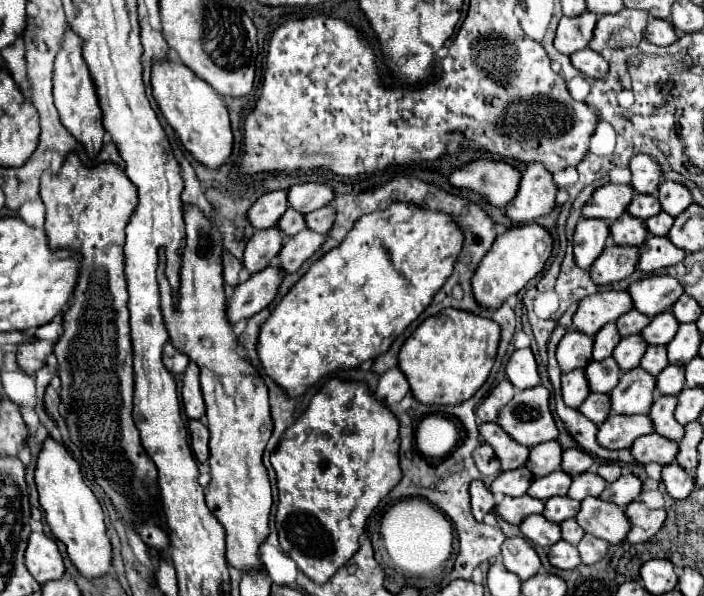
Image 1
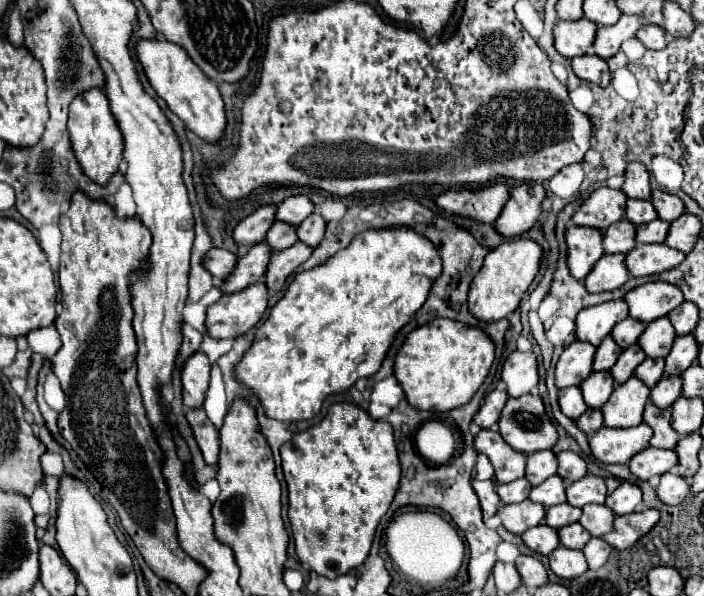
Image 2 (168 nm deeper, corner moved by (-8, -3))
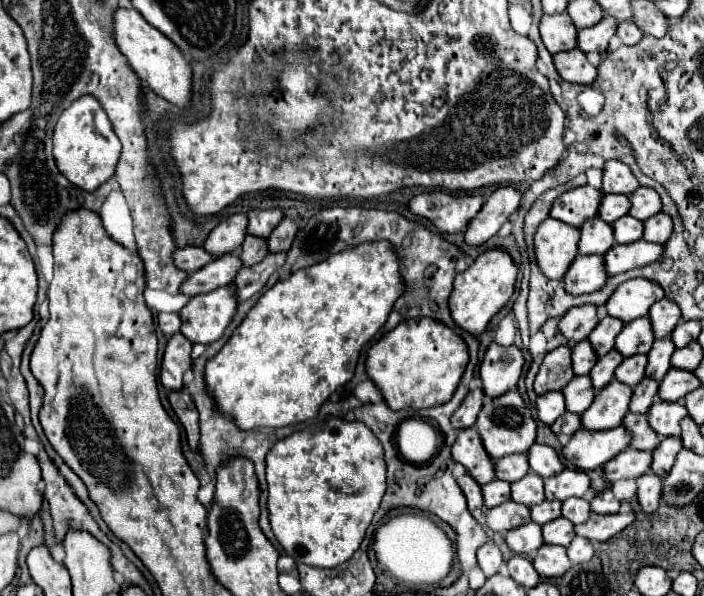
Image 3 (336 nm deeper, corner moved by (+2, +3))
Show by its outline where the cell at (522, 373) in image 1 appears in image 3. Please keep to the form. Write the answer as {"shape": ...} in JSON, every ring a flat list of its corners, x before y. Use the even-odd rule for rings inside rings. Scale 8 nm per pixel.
{"shape":[[493,342,481,362,481,380,483,392,491,398,497,398,513,390,523,372,523,352,517,346,499,346]]}

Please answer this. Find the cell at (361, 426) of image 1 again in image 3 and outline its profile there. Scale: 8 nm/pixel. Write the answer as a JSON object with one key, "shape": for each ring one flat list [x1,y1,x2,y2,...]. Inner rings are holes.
{"shape":[[329,416,321,426,307,426,273,444,267,454,267,508,273,534,283,550,295,558,295,562,317,568,335,568,349,560,381,504,385,494,385,474,383,446,363,422,347,422]]}

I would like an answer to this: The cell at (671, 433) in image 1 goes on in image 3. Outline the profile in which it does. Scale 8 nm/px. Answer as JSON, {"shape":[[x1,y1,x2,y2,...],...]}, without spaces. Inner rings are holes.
{"shape":[[629,412,625,416,625,422,627,430,631,430,633,434,633,440,631,440,631,448,637,448,637,450,645,450,645,452,653,452,661,438,657,436,657,432,651,428,651,424,647,422,647,414,635,414,635,412]]}

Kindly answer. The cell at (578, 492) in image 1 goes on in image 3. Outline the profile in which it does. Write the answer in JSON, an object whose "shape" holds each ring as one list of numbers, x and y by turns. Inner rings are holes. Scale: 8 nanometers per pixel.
{"shape":[[565,468,561,474,555,474,545,480,545,498,547,500,567,500,571,496,587,496,591,480,587,472,579,468]]}

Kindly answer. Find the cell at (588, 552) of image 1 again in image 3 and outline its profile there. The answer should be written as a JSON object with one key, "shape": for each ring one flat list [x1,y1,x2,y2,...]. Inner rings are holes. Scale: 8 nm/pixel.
{"shape":[[575,536,571,546,567,548,567,554,569,554,569,560,573,564,583,564,583,562,589,562,593,558,593,542,583,538,583,536]]}

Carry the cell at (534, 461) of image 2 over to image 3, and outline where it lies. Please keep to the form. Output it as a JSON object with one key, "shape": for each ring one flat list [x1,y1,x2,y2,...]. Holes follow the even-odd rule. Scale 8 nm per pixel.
{"shape":[[511,454,495,462,497,478,507,482,517,482,529,474,529,460,527,454]]}

